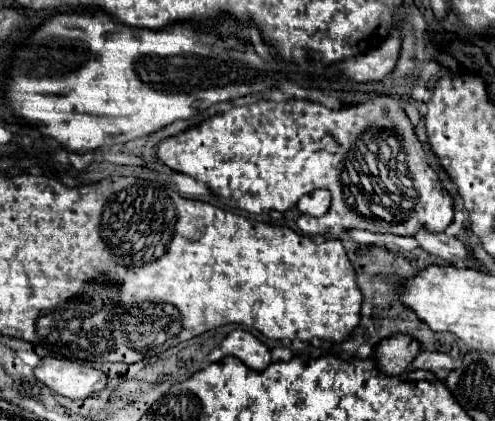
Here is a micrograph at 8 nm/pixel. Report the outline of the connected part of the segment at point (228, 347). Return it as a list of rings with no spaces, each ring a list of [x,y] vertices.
[[[233,330],[219,346],[219,350],[227,356],[239,358],[247,368],[251,370],[263,370],[267,364],[271,364],[271,354],[269,348],[257,340],[251,332],[247,330]]]

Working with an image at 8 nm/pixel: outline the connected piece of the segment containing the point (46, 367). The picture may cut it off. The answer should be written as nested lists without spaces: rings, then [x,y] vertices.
[[[52,355],[43,358],[33,374],[41,384],[71,400],[83,400],[107,386],[107,376],[89,363]]]

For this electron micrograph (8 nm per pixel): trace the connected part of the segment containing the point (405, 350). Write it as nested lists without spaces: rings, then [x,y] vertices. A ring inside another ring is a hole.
[[[395,334],[391,338],[385,338],[375,348],[375,360],[381,368],[381,372],[395,376],[409,368],[411,360],[421,352],[421,346],[415,338],[407,334]]]

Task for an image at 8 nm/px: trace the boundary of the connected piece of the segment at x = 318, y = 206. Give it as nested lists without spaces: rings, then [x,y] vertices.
[[[315,190],[299,200],[299,212],[311,214],[311,216],[327,214],[329,206],[331,206],[331,192],[327,190]]]

